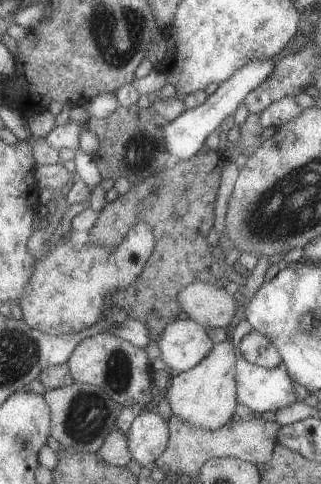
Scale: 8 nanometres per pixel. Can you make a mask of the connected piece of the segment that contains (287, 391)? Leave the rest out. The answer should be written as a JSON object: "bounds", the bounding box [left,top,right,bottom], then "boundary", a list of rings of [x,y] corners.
{"bounds":[231,318,297,415],"boundary":[[[241,318],[236,327],[234,327],[234,331],[232,331],[231,344],[233,345],[235,355],[236,401],[249,407],[254,415],[266,413],[266,411],[274,413],[277,409],[288,407],[288,405],[292,405],[292,403],[297,401],[296,394],[294,394],[292,389],[292,380],[283,363],[273,368],[265,368],[249,363],[242,358],[237,345],[240,339],[250,330],[251,325],[245,318]]]}

